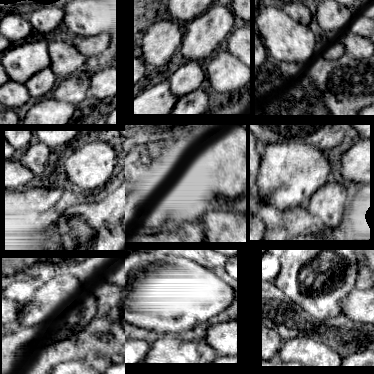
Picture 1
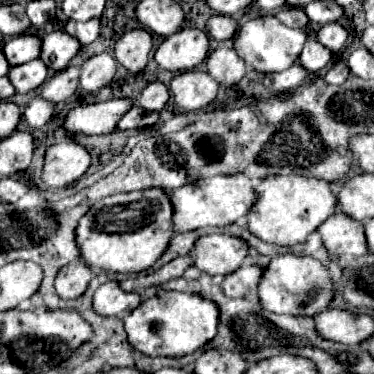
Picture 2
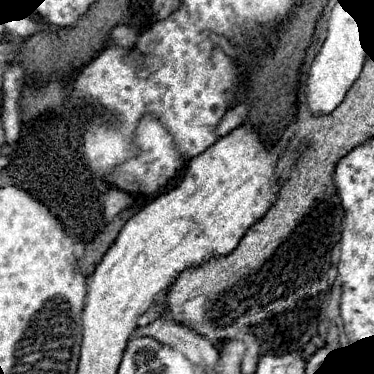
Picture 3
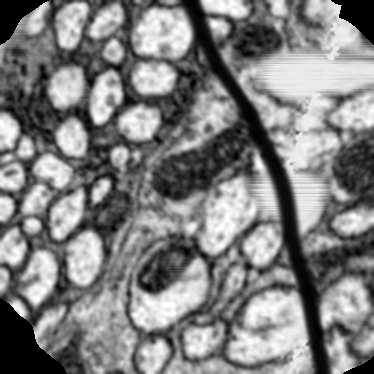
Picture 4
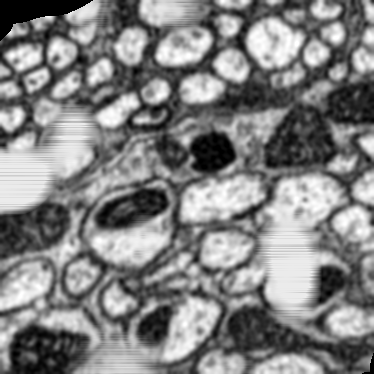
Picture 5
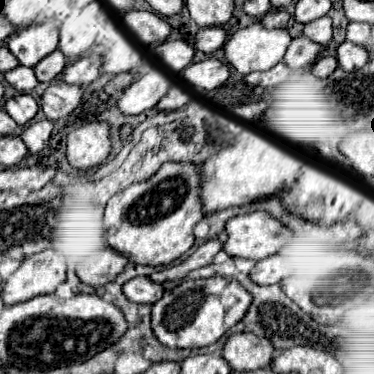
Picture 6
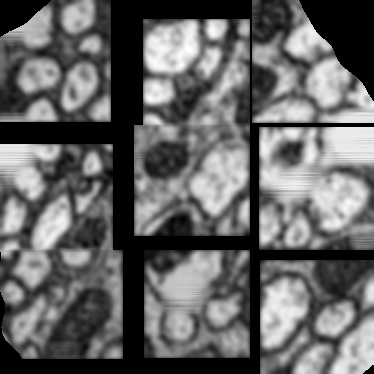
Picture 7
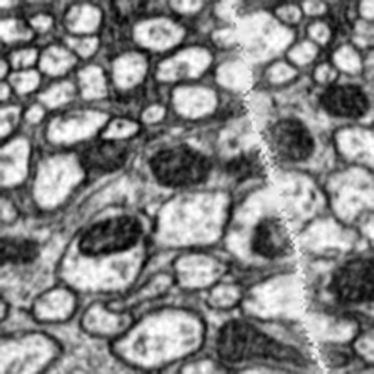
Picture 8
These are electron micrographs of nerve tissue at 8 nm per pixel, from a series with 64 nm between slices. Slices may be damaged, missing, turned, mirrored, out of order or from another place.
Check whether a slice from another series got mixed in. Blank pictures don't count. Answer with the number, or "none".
3

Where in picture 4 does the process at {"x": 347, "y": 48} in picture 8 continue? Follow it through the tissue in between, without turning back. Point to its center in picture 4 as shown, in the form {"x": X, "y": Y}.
{"x": 219, "y": 2}

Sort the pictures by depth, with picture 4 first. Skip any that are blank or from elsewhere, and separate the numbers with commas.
4, 8, 7, 2, 5, 6, 1

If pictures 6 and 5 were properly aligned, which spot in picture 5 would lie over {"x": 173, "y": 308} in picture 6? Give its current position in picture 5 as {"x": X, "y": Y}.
{"x": 150, "y": 320}

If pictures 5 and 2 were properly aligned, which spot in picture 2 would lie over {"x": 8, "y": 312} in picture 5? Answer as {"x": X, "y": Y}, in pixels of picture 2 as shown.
{"x": 0, "y": 309}

